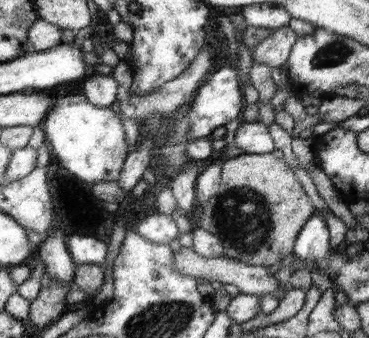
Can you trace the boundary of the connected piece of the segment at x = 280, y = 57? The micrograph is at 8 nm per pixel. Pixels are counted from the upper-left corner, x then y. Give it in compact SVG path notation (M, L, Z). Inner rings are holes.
M289 26L275 29L261 43L251 47L252 59L267 63L271 67L280 67L287 61L297 33Z

